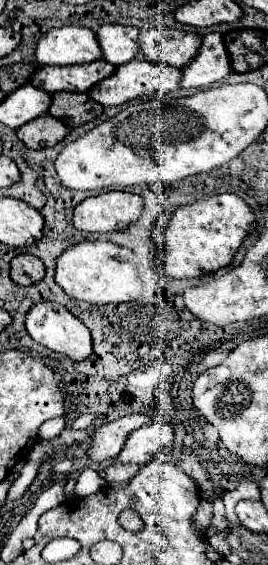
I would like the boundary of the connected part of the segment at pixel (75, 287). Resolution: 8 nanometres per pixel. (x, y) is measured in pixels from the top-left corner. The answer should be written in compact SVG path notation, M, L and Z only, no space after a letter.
M79 242L71 246L57 258L55 282L65 290L67 296L75 300L85 300L89 304L109 304L109 302L129 302L141 298L143 284L137 276L133 264L133 252L111 242Z

